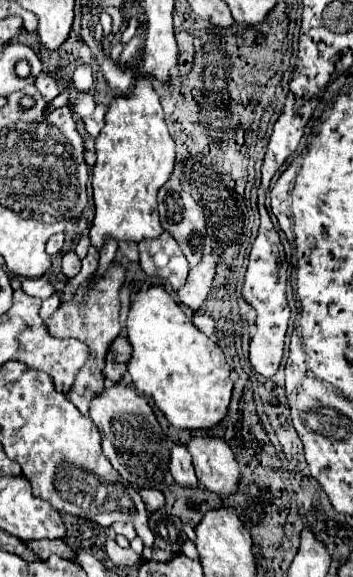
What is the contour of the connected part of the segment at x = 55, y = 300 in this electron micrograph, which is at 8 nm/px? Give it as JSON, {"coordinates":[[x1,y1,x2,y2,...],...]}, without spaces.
{"coordinates":[[55,292,55,294,51,294,47,300,43,300,43,304,41,304,41,318,43,320,47,320,55,310,57,310,57,306,61,304,61,300,59,300,59,294]]}

